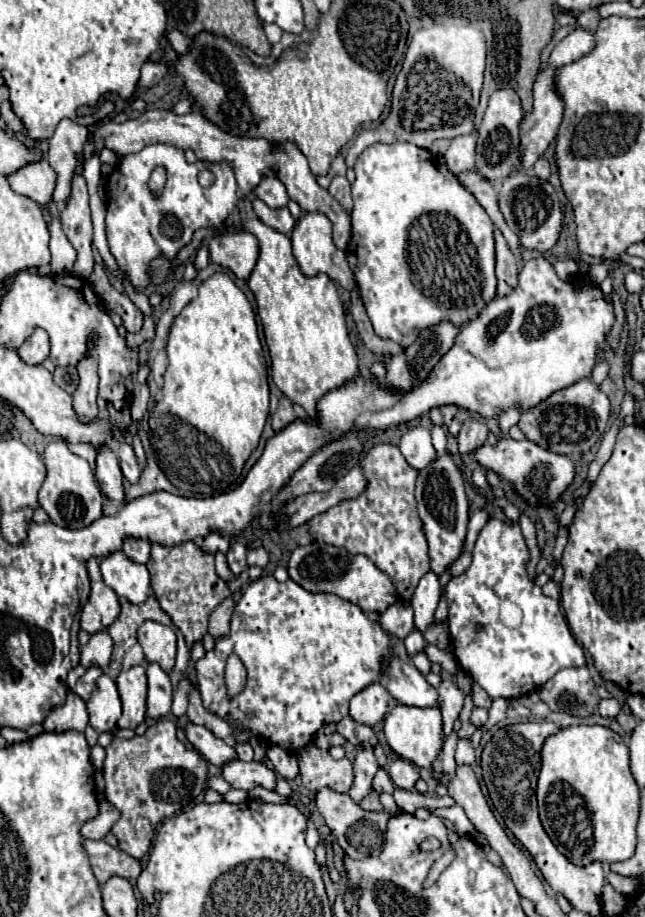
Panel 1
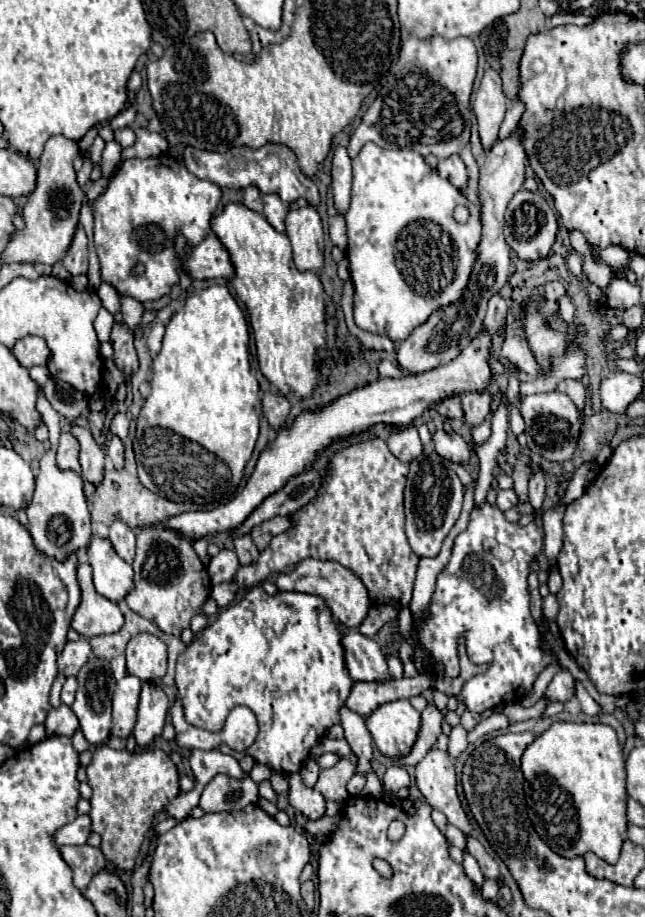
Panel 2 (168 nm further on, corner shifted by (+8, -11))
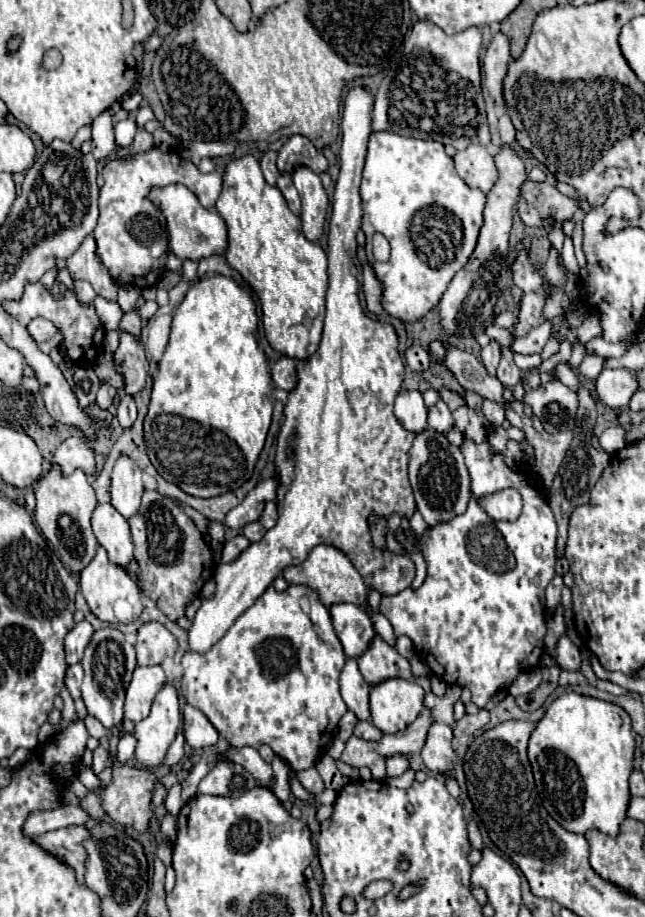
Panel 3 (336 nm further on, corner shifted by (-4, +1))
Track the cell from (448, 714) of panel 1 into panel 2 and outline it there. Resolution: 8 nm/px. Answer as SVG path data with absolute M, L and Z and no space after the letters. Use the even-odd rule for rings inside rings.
M428 703L428 707L422 711L422 723L420 723L420 731L418 731L418 739L416 739L414 747L410 749L410 753L396 757L394 761L400 765L416 765L430 751L430 747L442 733L442 729L440 729L442 719L444 719L444 715L432 703Z

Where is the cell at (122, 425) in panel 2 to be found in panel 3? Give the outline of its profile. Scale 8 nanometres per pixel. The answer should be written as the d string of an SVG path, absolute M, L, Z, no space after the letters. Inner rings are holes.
M119 332L120 343L114 353L116 367L124 375L124 385L128 395L138 395L144 389L144 381L148 375L148 359L144 353L142 343L137 341L133 335Z

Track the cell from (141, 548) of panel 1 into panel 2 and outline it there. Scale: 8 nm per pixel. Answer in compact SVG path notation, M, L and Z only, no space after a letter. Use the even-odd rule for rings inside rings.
M114 517L114 521L110 523L108 531L110 531L110 541L112 541L116 553L126 563L132 563L134 551L136 551L136 535L134 535L134 531L118 517Z

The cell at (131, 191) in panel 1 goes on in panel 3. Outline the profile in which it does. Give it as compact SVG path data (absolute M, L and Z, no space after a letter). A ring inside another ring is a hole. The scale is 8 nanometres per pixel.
M152 147L144 153L132 155L132 159L128 159L128 161L114 159L114 161L106 163L102 169L102 177L104 177L104 187L100 189L100 199L98 199L100 217L98 217L98 225L94 229L98 255L100 255L102 263L108 267L110 275L116 279L116 283L132 285L136 289L150 287L158 281L158 277L166 271L166 257L170 253L168 227L166 227L164 213L160 211L160 207L156 207L156 203L152 203L152 199L148 199L152 187L166 187L172 183L184 183L200 199L200 203L204 207L214 209L214 203L222 191L222 185L224 185L224 179L220 179L220 169L214 169L212 173L202 173L190 159L176 153L176 149L164 151L158 147Z

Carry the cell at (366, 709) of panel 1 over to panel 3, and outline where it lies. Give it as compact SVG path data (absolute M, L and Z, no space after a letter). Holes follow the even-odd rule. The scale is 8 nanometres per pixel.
M376 635L372 645L358 657L358 667L368 685L376 685L382 683L384 679L396 679L396 677L408 681L416 679L408 659L404 659L380 635Z

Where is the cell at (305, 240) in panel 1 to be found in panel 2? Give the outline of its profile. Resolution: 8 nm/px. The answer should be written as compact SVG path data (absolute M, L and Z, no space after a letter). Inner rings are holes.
M314 207L288 209L286 233L292 241L294 263L300 271L318 271L324 263L324 231Z

